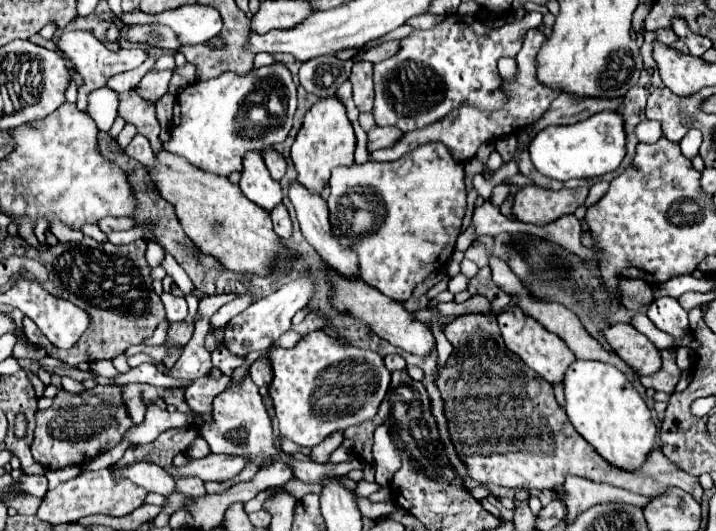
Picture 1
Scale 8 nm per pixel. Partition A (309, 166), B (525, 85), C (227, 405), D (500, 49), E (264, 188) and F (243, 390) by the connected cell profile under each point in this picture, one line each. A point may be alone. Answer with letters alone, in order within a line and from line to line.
A
B
C F
D
E

